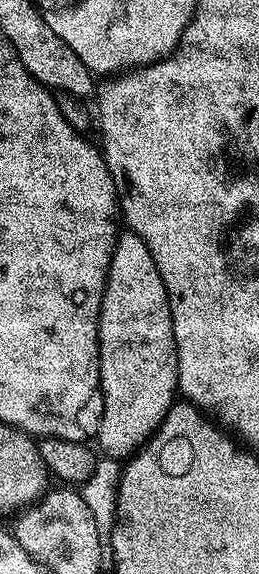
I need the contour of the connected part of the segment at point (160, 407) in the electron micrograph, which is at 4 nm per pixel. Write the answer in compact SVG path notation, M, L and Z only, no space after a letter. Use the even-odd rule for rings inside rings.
M121 234L112 250L100 310L100 388L104 400L96 439L104 450L101 452L109 459L124 461L138 451L145 440L160 428L166 413L177 402L179 385L174 321L162 273L158 273L158 265L154 265L154 257L140 235Z

